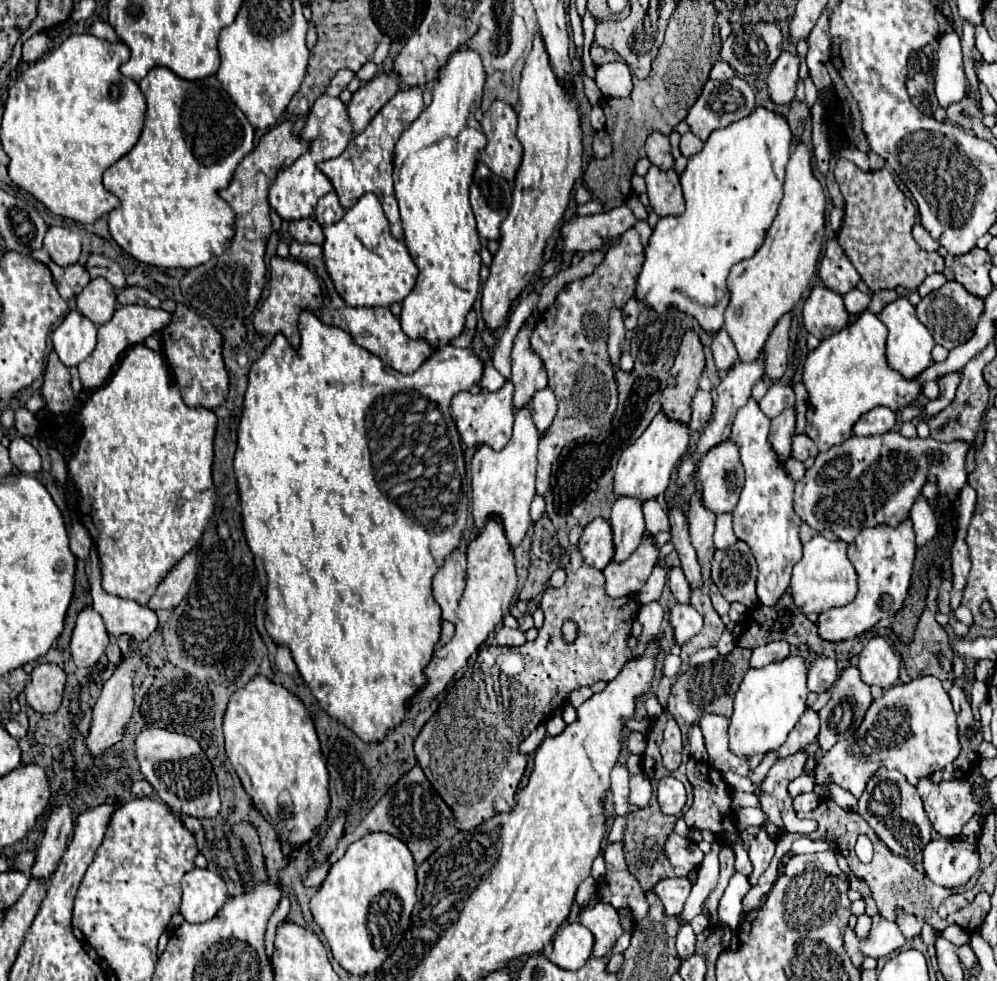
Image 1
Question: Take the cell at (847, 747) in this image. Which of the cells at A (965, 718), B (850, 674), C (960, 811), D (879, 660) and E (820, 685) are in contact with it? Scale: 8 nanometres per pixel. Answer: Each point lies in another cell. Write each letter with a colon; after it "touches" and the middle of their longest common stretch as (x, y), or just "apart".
A: touches (956, 725)
B: touches (854, 732)
C: touches (921, 777)
D: touches (892, 686)
E: apart

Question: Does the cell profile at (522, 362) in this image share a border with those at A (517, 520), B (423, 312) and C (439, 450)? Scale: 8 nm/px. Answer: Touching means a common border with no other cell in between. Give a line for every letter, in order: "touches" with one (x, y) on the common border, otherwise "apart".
A: touches (522, 407)
B: apart
C: apart

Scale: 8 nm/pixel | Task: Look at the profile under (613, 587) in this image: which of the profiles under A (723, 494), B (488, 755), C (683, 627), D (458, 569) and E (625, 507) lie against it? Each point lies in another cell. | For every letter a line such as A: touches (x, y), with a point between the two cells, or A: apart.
A: apart
B: touches (606, 593)
C: apart
D: apart
E: touches (631, 553)

